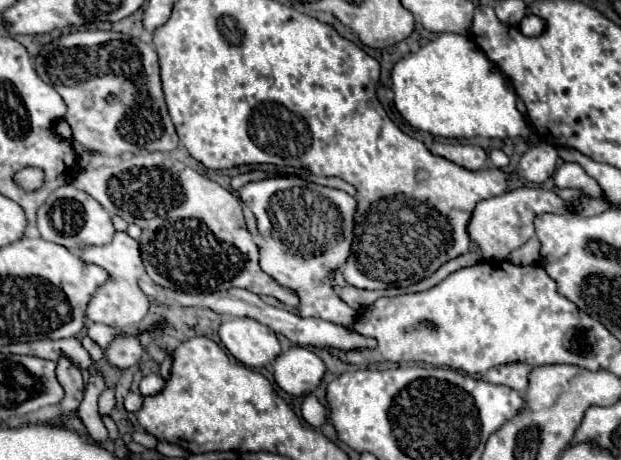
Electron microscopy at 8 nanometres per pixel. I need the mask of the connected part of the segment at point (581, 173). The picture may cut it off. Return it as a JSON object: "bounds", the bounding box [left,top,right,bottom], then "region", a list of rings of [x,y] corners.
{"bounds":[553,162,603,198],"region":[[[563,162],[555,170],[553,180],[557,188],[579,188],[585,196],[591,196],[591,198],[603,196],[599,184],[577,162]]]}

